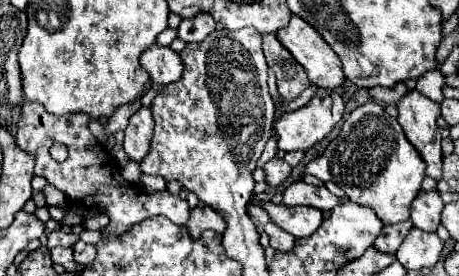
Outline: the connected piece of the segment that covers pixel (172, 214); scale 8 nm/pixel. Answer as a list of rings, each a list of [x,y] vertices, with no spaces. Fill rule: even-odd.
[[[25,101],[21,109],[21,117],[17,121],[17,145],[35,157],[35,175],[45,177],[53,187],[63,191],[71,201],[81,203],[85,207],[99,207],[111,223],[105,227],[107,235],[119,235],[133,225],[149,219],[149,217],[167,217],[175,225],[187,225],[191,217],[191,209],[185,199],[179,195],[171,195],[169,191],[161,193],[143,193],[133,183],[127,183],[119,169],[105,161],[103,151],[99,149],[99,141],[89,133],[89,117],[55,117],[43,109],[43,105],[35,105]],[[51,143],[63,143],[69,149],[69,159],[63,163],[51,163],[49,147]]]

